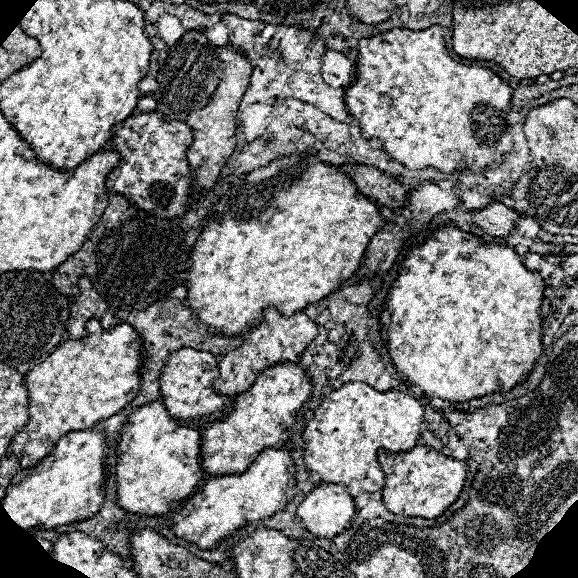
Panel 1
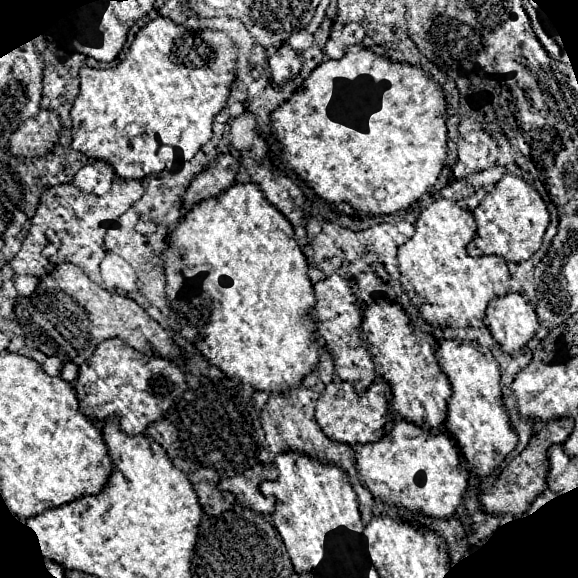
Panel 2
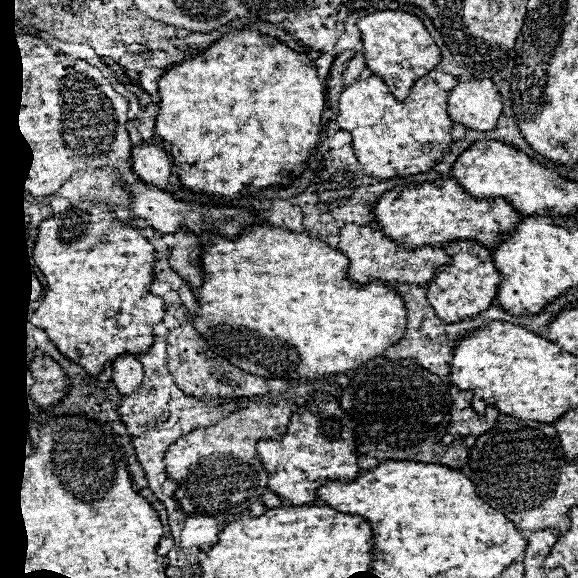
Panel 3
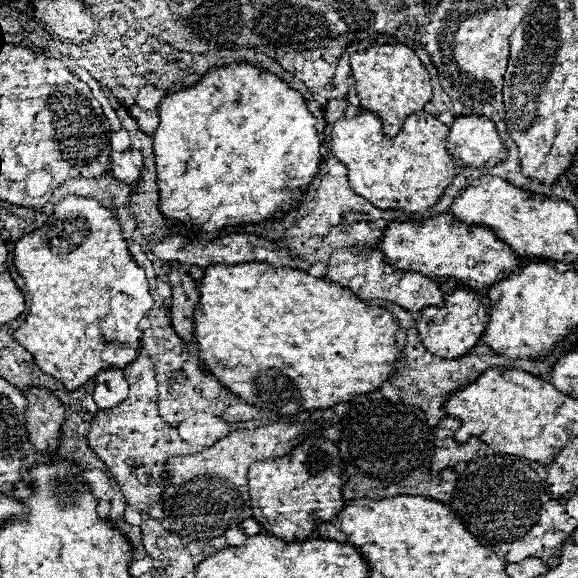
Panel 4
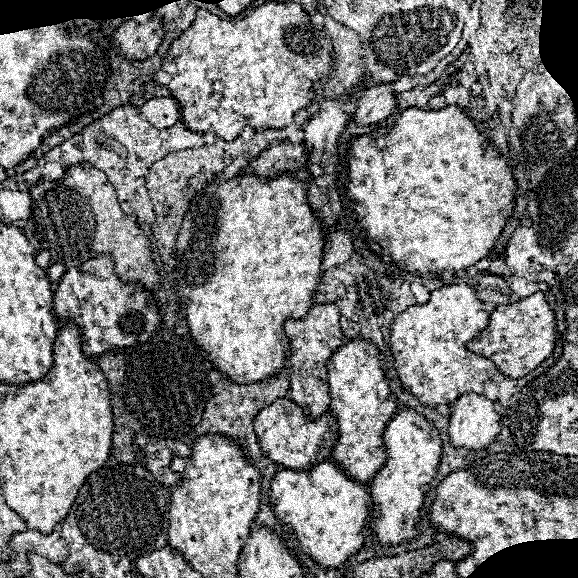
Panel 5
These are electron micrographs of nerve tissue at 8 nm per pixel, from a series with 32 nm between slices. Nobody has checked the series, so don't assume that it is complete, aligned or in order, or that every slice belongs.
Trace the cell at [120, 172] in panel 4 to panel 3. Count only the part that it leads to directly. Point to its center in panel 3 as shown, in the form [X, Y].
[149, 162]

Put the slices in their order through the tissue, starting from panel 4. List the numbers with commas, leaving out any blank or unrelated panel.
4, 2, 1, 5, 3

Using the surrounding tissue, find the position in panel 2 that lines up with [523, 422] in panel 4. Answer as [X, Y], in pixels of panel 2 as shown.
[314, 530]

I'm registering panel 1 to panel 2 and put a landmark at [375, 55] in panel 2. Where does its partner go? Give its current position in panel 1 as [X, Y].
[537, 303]

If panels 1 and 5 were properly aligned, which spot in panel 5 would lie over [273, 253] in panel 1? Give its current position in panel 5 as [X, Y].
[250, 285]

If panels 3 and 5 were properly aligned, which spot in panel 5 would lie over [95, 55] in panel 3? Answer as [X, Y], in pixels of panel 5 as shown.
[471, 36]

